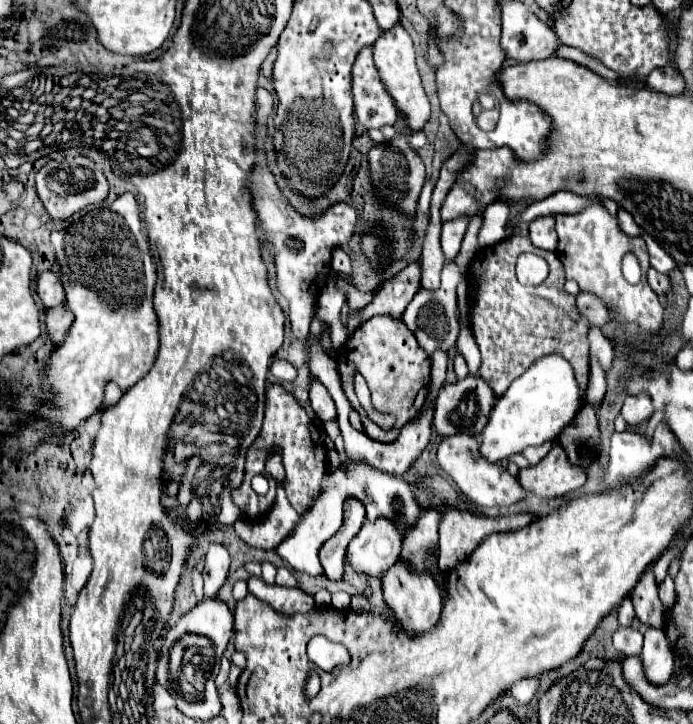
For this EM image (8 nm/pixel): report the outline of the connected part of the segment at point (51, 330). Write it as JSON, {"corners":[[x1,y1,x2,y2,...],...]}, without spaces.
{"corners":[[66,305,50,307,46,311,46,325,48,325,48,335,54,343,62,343,66,337,66,331,70,329,74,321,74,313]]}

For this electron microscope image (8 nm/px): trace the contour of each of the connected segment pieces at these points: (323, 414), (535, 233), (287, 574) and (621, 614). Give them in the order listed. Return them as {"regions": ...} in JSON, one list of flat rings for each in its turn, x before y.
{"regions":[[[312,379,312,383,310,383,310,403,320,421,336,419,334,401,332,401,330,393,326,391,326,387,322,387,322,383,318,383,318,379]],[[546,215,546,217,534,219,534,223,530,223,530,239,538,249,556,251,558,235,554,231,554,217]],[[280,567,278,569,278,575,276,575,276,583,278,585,284,585,284,587,298,587,300,585,300,579,298,579,298,575,292,569]],[[624,599,624,601,620,603,620,607,618,607,618,621,620,621,620,625,622,625,622,627,632,625,634,617,636,617,636,615,634,615,632,601,630,601,630,599]]]}

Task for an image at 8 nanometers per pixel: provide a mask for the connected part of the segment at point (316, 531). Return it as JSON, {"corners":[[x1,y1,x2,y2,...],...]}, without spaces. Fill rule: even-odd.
{"corners":[[346,459,340,467,328,469,326,477,322,479,322,491,318,499,304,511,304,515,300,515,292,533,276,547,278,555,296,571,314,577,324,575,318,551,322,543,330,539,330,535,334,535,334,531,338,531,338,527,342,525,342,503,350,497,355,497,364,504,366,518,372,523,374,519,378,519,378,515,390,515,390,519,394,519,400,529,412,529,420,517,418,503,412,497,412,485,408,485,402,477,374,469,366,461]]}

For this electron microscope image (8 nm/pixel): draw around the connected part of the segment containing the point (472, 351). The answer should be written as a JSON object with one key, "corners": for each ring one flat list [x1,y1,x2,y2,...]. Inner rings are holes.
{"corners":[[458,313,458,321,460,321,460,337,458,337,456,349,458,349,460,355,466,359,468,367,470,367,470,373,472,373,472,375,478,375,478,361,480,361,478,345,474,343,474,337,470,335,468,327,464,325,464,319,462,319,460,313]]}

